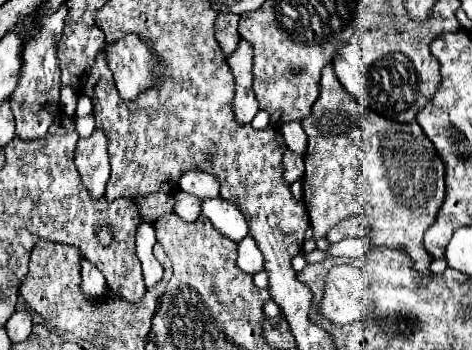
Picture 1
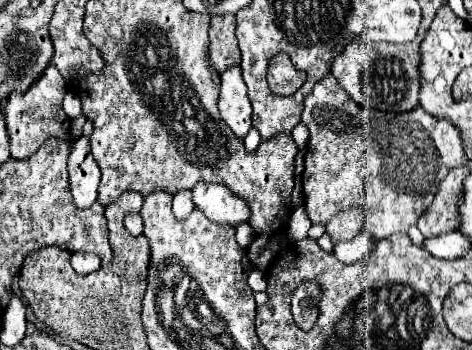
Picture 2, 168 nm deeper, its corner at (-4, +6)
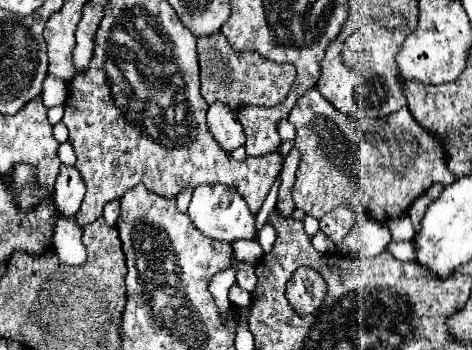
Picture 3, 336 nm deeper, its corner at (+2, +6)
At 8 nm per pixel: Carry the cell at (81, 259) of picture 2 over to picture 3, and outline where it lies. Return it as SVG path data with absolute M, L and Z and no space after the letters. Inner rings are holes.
M59 220L57 228L55 228L55 238L53 238L53 246L55 252L61 260L61 264L85 264L87 262L87 248L81 240L83 230L75 224L67 220Z

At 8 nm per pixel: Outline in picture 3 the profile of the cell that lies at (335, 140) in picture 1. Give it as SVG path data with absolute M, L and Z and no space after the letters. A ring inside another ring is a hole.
M311 88L293 106L289 122L297 130L295 148L301 154L297 182L293 186L293 202L295 208L315 216L317 220L337 206L349 206L353 212L363 206L367 210L367 216L373 220L395 220L399 216L405 216L409 204L413 204L413 200L421 196L421 192L425 192L433 182L453 182L453 174L447 166L447 144L451 142L451 138L447 134L433 134L423 128L409 112L409 108L401 108L399 112L383 118L359 120L339 112L317 88Z

